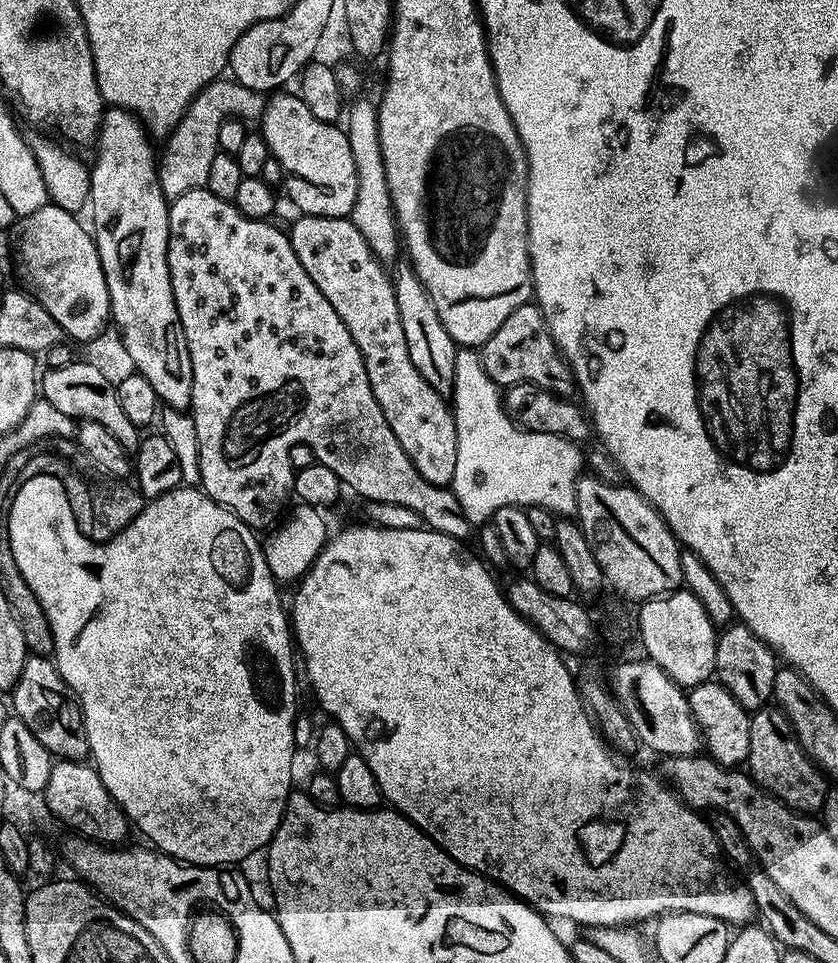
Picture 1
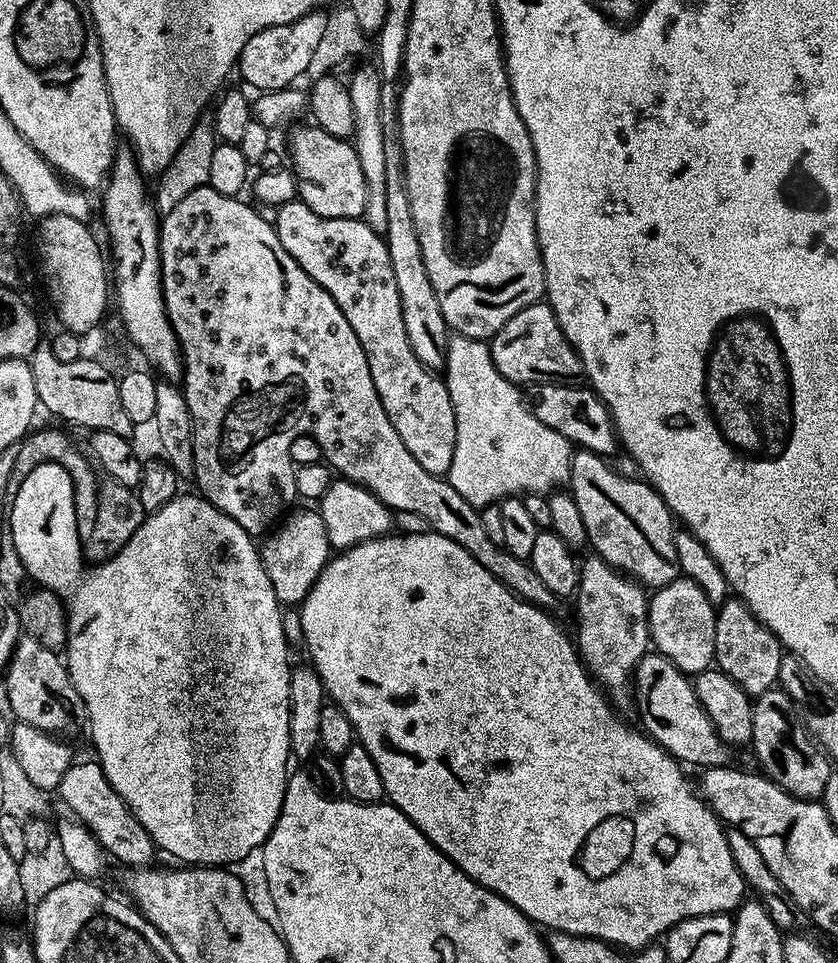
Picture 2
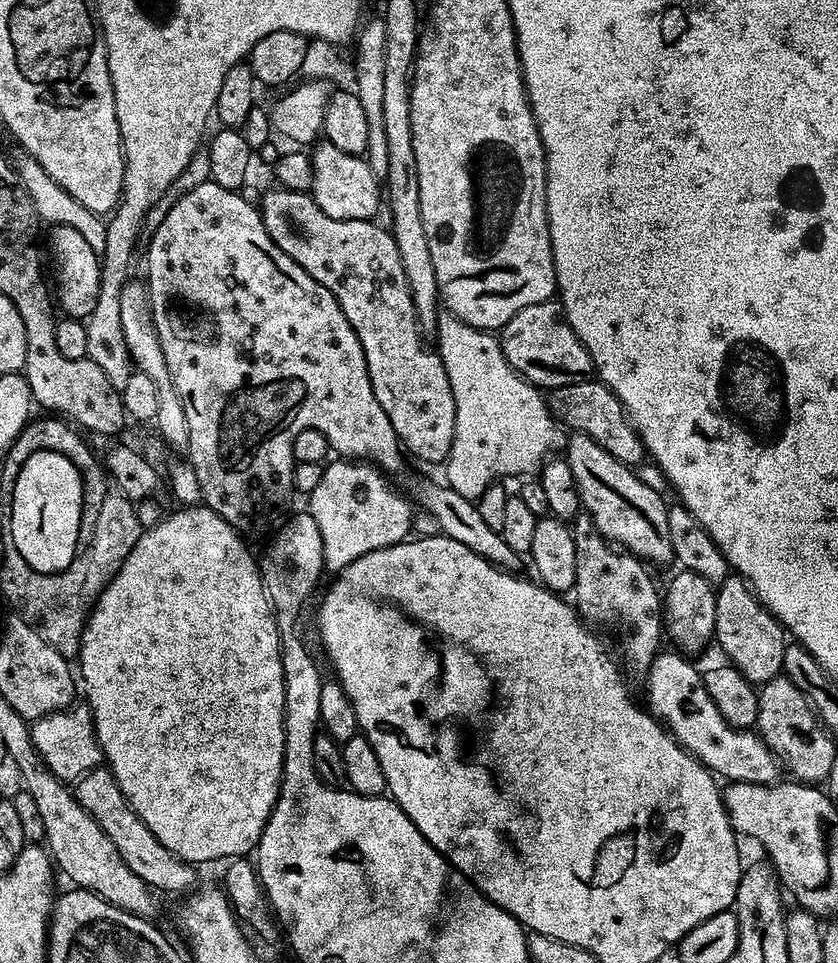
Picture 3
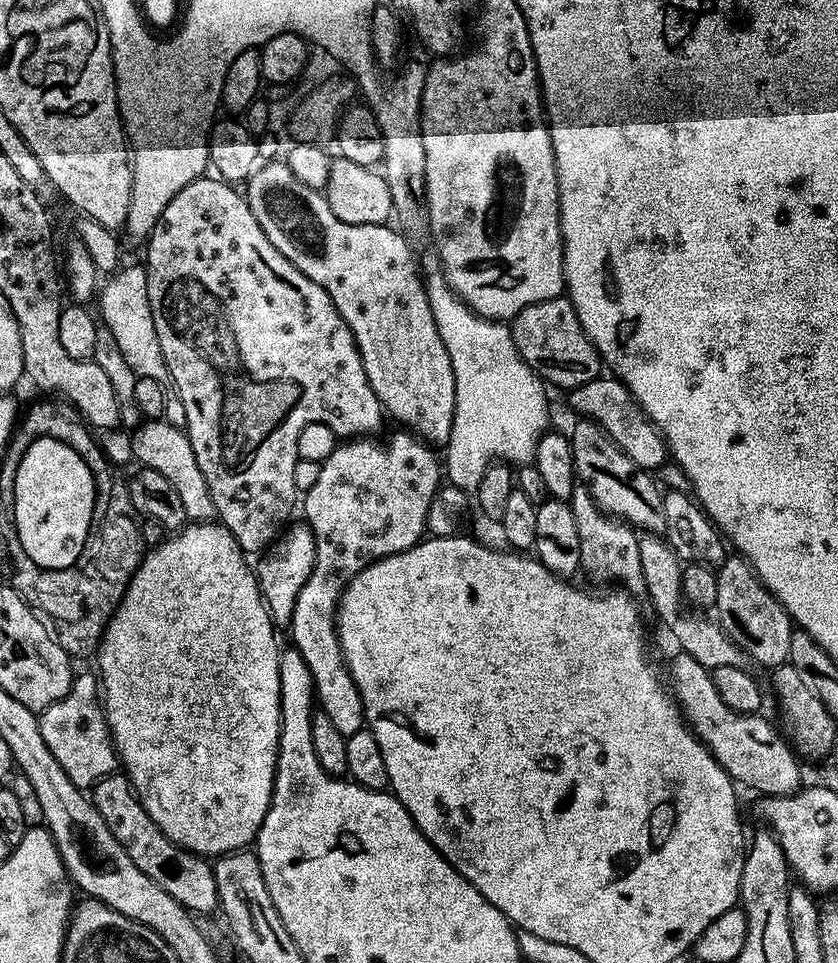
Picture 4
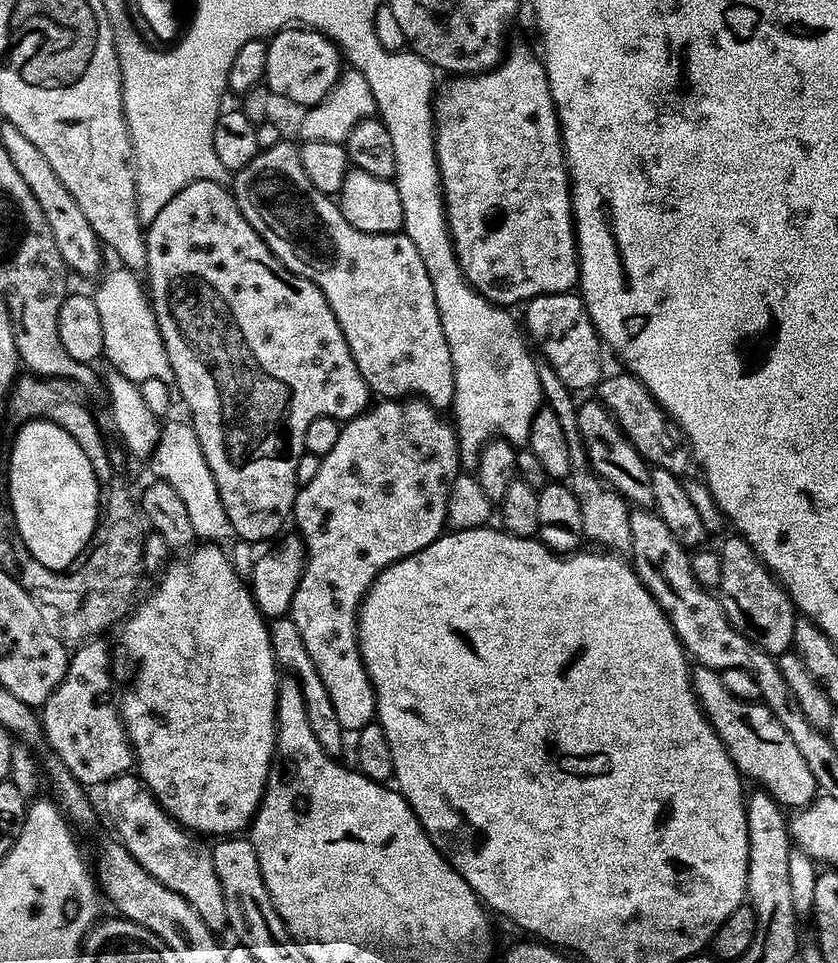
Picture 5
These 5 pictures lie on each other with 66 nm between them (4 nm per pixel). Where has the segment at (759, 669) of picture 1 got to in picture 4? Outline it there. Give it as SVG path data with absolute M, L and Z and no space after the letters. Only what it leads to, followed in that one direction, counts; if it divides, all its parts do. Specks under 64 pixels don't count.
M729 554L715 569L715 573L718 598L714 605L714 616L721 630L743 652L750 654L753 665L761 664L765 670L771 670L779 664L787 664L794 625L782 602L770 594L767 586L756 576L755 570L739 554Z

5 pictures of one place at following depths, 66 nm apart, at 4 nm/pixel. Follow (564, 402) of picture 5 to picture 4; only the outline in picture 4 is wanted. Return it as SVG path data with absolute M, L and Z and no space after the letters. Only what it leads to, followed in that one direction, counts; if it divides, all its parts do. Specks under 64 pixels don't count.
M577 483L572 497L567 501L574 510L574 523L578 526L578 550L583 575L601 576L604 580L621 580L624 583L621 584L623 591L636 598L643 597L642 550L637 529L601 510L584 484Z

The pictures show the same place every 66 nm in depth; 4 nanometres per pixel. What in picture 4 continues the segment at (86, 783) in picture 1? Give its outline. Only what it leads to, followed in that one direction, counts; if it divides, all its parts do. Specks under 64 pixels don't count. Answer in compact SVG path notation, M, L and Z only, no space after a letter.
M113 774L99 780L90 792L92 805L102 814L102 822L110 826L110 834L118 838L122 850L130 854L130 859L134 861L134 866L142 870L170 898L174 898L193 914L199 912L216 912L220 899L218 890L214 886L214 874L212 864L205 857L197 856L195 852L188 852L185 848L179 848L158 826L154 826L154 818L146 814L146 810L140 805L140 799L132 791L132 785L128 783L128 777L123 774Z

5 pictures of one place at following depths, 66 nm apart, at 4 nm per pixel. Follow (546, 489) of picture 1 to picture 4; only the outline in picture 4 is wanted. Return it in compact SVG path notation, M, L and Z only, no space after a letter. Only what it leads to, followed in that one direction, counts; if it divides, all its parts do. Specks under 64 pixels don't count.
M429 254L425 260L423 257L422 275L430 302L430 314L434 314L434 326L438 326L442 346L446 346L446 354L450 354L456 383L454 422L446 445L448 453L443 453L442 464L446 469L447 483L455 488L475 490L478 482L482 482L482 474L486 474L491 464L507 462L509 465L519 466L535 461L538 442L550 428L548 396L544 393L546 384L533 368L526 366L526 362L518 354L511 327L507 323L479 316L473 308L466 307L463 300L448 287L439 256Z

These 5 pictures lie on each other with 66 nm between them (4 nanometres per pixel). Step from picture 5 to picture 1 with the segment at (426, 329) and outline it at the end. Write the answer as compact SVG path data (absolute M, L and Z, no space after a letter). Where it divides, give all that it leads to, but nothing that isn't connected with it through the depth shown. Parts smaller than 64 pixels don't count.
M303 214L295 218L290 231L294 254L302 262L302 270L310 274L314 286L322 290L326 302L334 306L346 330L350 330L350 338L354 338L364 359L370 390L374 390L374 398L378 398L378 406L382 406L382 414L386 414L398 446L406 450L410 462L414 462L426 482L439 488L451 485L454 462L458 462L456 418L449 401L439 396L434 386L414 370L414 362L410 362L389 269L370 250L351 219Z

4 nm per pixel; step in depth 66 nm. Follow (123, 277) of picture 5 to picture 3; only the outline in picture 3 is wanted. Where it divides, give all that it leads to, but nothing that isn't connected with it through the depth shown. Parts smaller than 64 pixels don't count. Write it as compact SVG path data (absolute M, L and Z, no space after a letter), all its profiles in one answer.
M129 282L120 295L122 308L122 334L126 337L126 350L130 350L130 358L135 371L146 374L158 386L158 414L154 427L160 436L173 448L183 453L188 447L190 426L186 426L186 410L182 410L182 402L178 398L178 390L170 378L170 370L166 366L166 358L162 354L160 340L156 337L156 328L152 325L152 309L148 306L148 289L143 283Z

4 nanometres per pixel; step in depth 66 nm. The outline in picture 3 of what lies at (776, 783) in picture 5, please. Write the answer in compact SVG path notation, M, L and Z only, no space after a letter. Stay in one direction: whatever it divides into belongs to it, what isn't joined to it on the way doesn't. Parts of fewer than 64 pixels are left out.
M679 651L657 652L646 677L648 684L647 711L651 712L671 732L677 744L681 744L699 764L721 781L737 784L775 784L782 769L776 762L776 755L764 745L764 739L755 731L746 728L732 728L718 714L714 698L706 692L701 669L691 664L687 655Z

